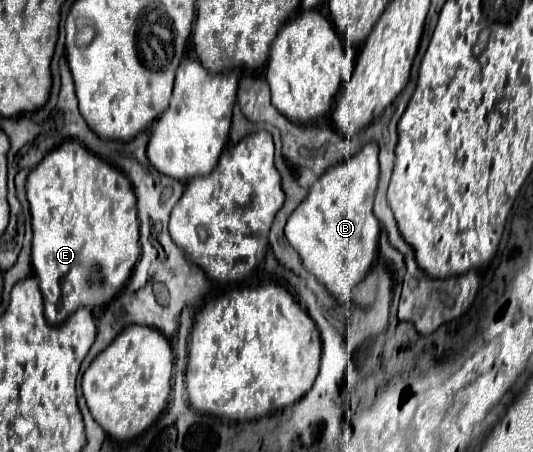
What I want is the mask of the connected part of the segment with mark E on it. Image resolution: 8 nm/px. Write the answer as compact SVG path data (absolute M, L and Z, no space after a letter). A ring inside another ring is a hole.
M67 140L31 170L27 178L27 200L33 226L31 260L45 300L45 320L51 326L57 326L81 306L97 308L111 302L127 284L135 262L139 260L137 198L129 178L81 144Z

